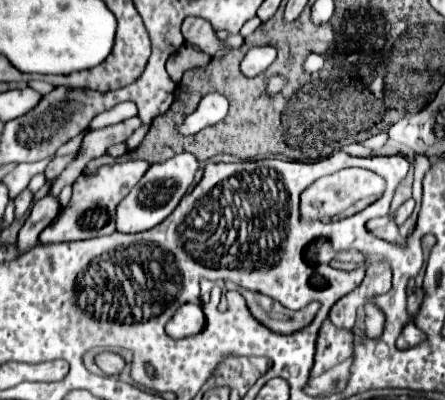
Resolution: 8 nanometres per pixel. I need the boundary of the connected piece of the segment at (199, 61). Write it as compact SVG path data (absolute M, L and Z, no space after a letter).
M184 44L178 52L172 54L172 58L166 62L166 70L170 74L170 78L174 82L180 82L182 74L190 68L196 68L196 66L202 66L202 64L208 64L210 62L210 56L206 56L202 50L194 48L192 44Z

